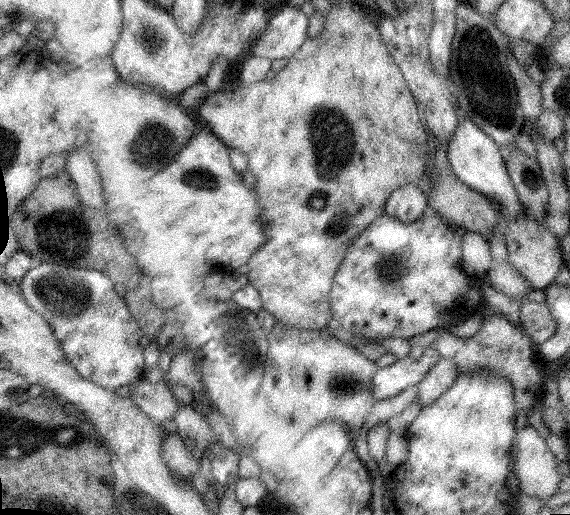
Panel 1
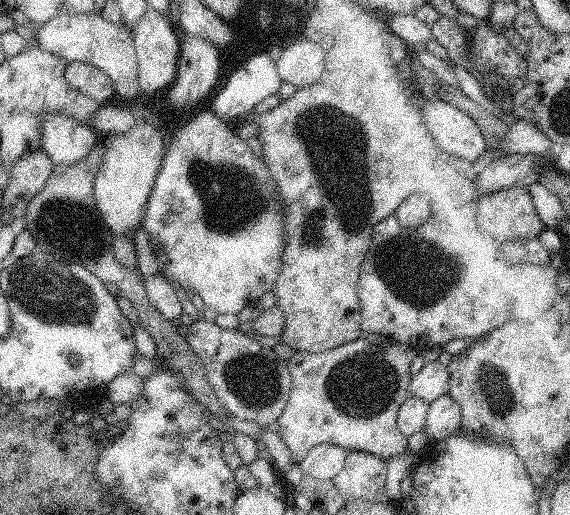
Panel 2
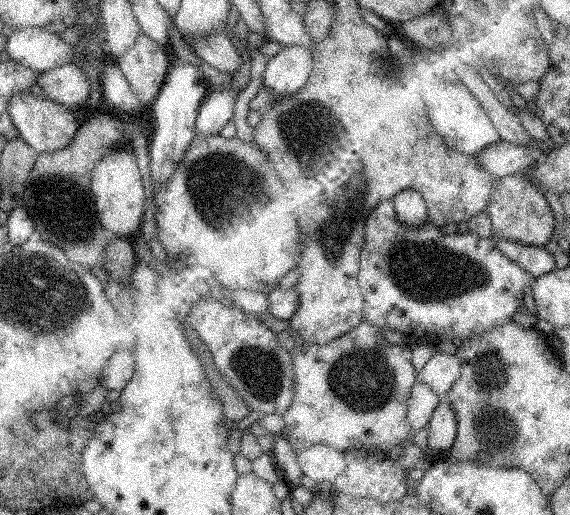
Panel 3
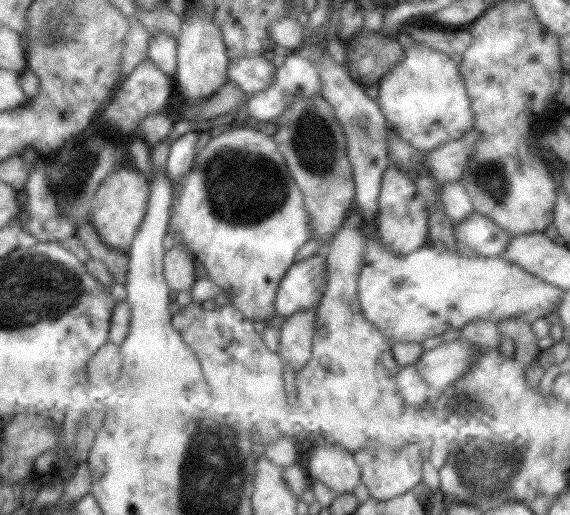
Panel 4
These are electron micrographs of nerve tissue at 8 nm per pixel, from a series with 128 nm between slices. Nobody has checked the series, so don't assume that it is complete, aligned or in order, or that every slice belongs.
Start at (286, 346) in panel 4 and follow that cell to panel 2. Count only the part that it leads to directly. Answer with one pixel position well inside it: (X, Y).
(352, 151)

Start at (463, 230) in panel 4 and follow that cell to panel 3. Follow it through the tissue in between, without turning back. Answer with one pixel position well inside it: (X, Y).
(537, 261)

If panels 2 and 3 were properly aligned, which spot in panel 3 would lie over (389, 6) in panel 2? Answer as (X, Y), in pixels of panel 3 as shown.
(387, 7)

